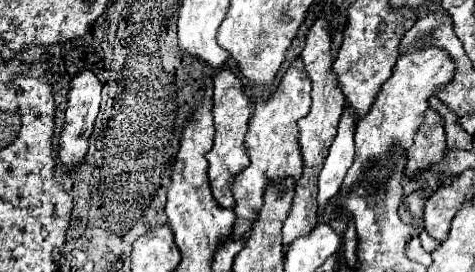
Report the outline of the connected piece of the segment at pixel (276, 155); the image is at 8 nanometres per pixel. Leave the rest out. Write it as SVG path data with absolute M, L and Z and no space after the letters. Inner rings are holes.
M298 56L290 64L286 74L282 76L278 88L266 100L256 104L256 110L250 118L250 128L246 134L250 166L244 168L232 184L232 192L236 198L234 212L238 216L236 224L234 224L236 238L242 238L244 232L254 222L254 218L262 206L262 196L264 196L266 184L280 182L288 176L292 176L294 180L300 178L302 152L300 152L300 144L298 144L298 120L310 112L310 90L312 90L312 82L308 78L308 72L304 70L302 58Z

